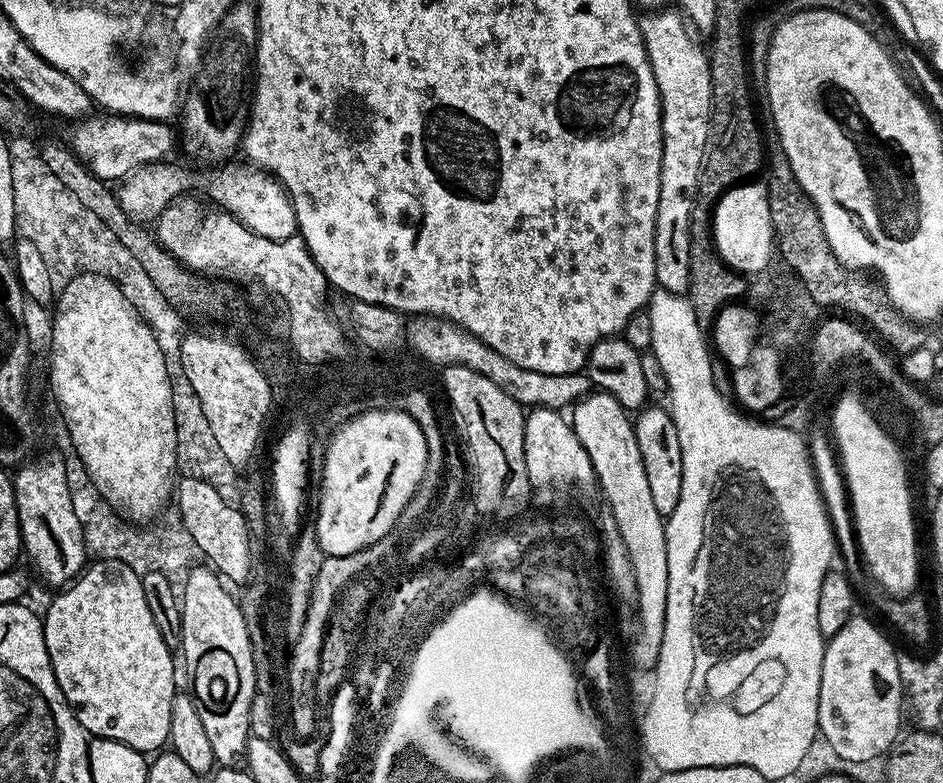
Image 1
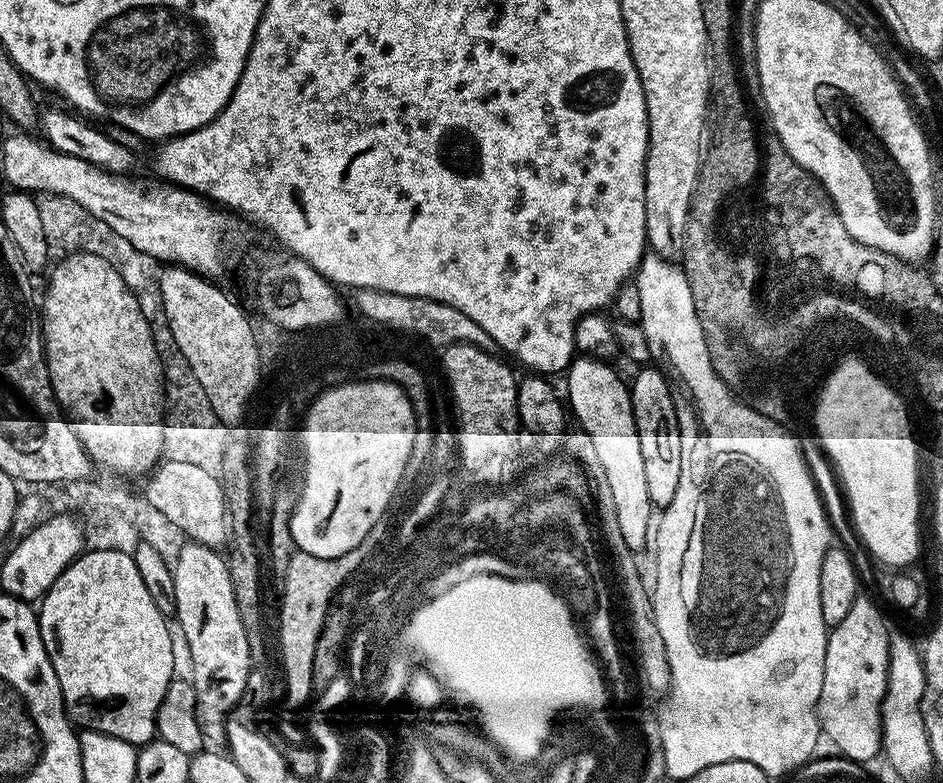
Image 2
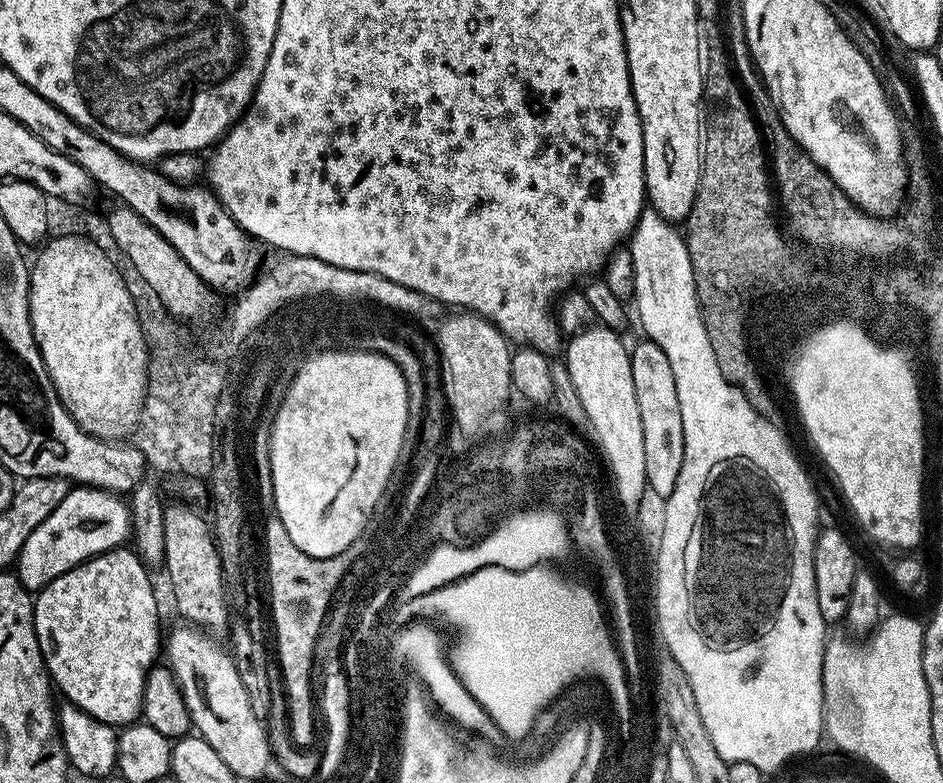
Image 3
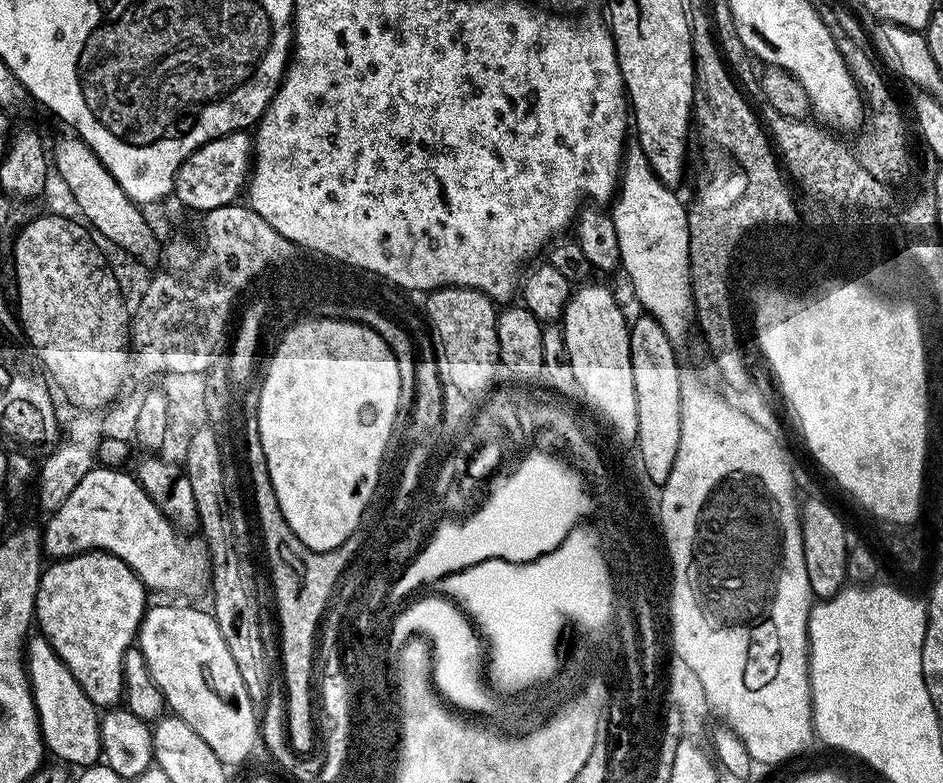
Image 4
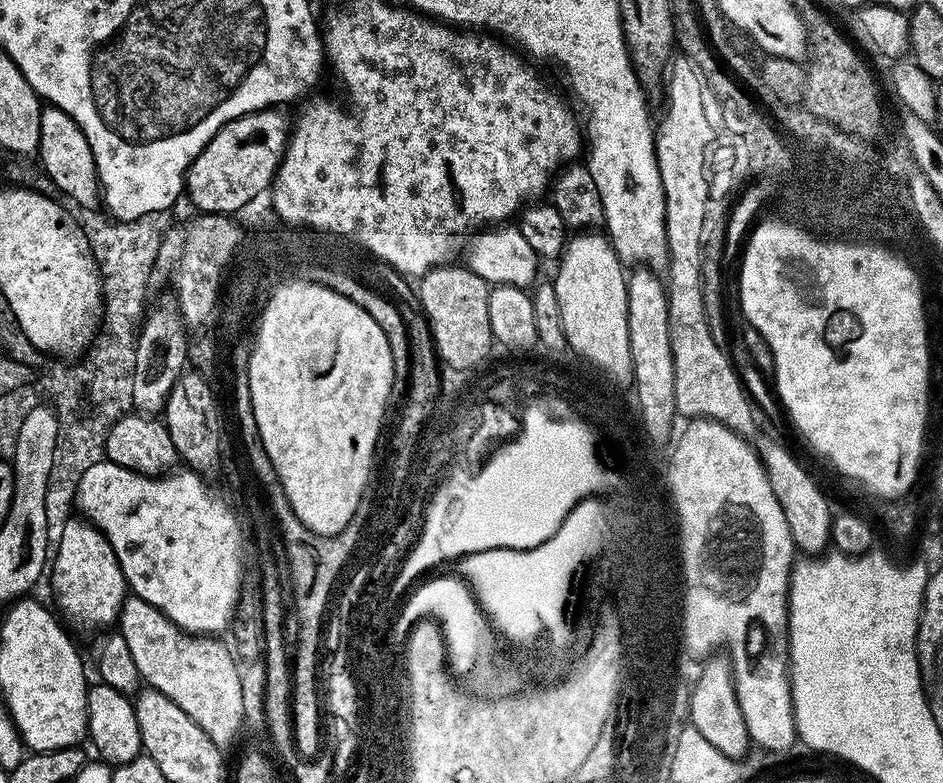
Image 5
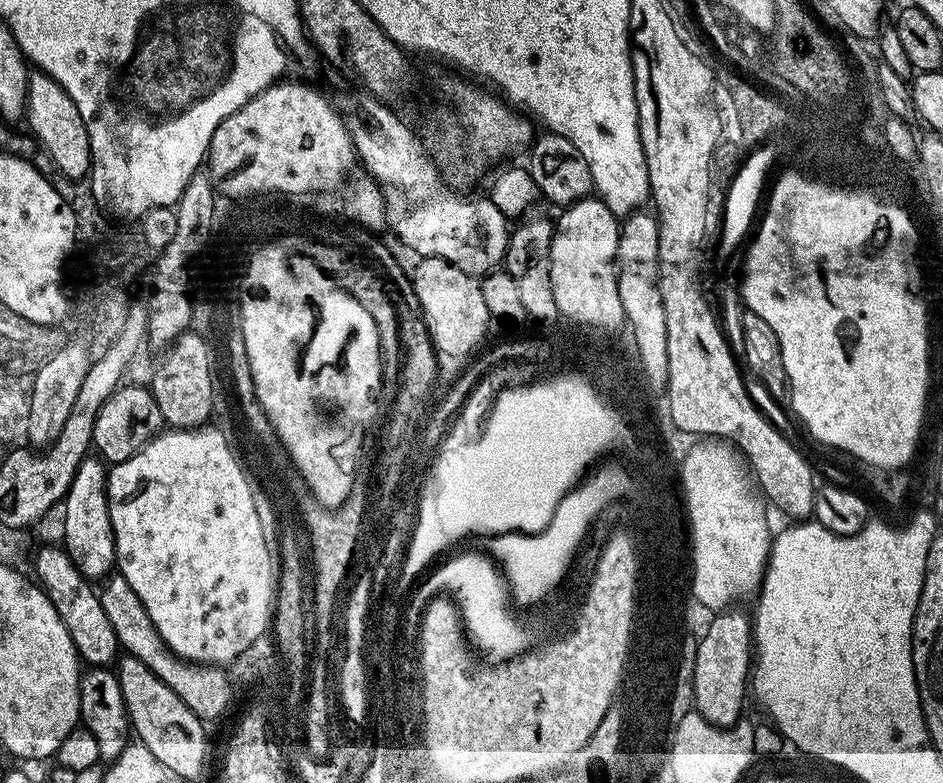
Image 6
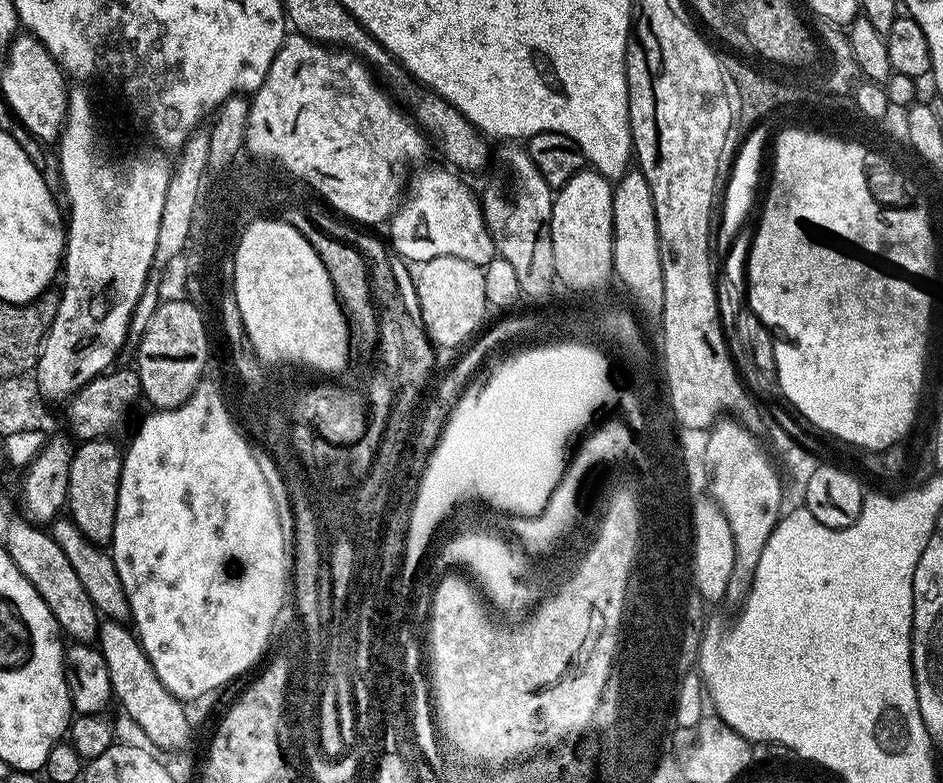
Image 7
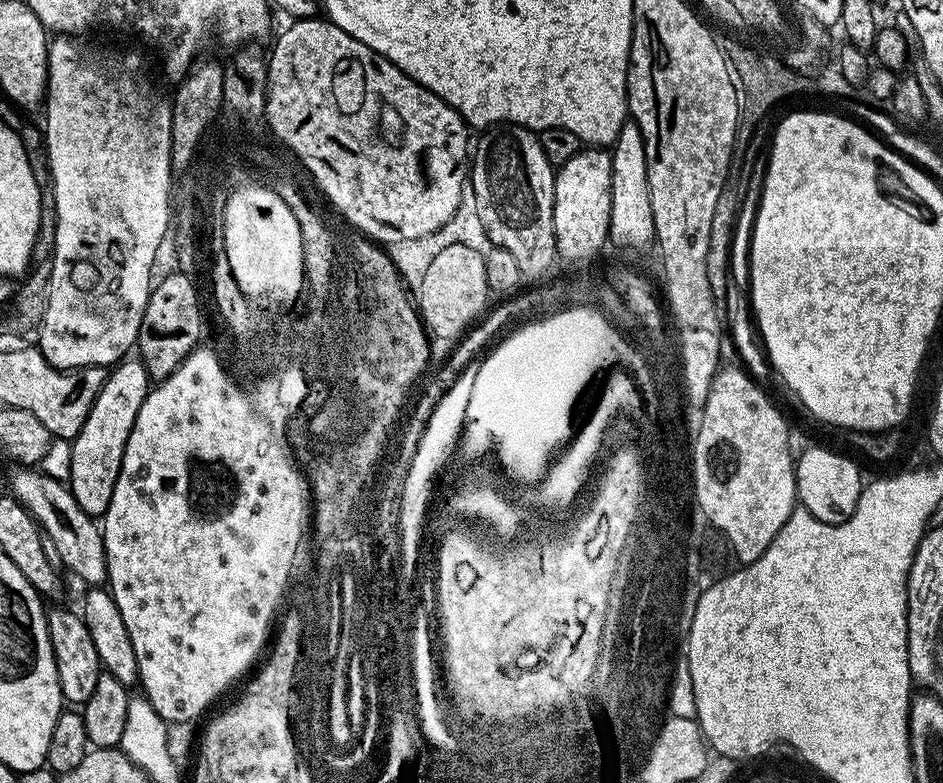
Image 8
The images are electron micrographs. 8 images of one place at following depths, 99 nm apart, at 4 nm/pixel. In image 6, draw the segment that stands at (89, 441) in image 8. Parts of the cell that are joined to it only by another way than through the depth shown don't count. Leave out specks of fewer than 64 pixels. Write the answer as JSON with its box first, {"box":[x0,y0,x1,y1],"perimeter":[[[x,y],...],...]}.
{"box":[62,458,116,582],"perimeter":[[[86,458],[78,466],[74,482],[70,482],[68,495],[62,501],[62,509],[64,508],[62,547],[81,575],[87,577],[89,581],[100,582],[113,571],[116,564],[116,539],[112,533],[108,509],[108,468],[103,459],[92,459]]]}

